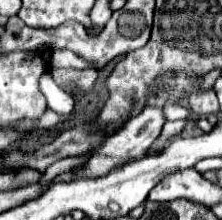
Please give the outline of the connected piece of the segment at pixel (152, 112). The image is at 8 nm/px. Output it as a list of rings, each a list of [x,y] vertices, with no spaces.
[[[145,107],[137,117],[133,117],[117,133],[113,133],[113,135],[109,135],[105,139],[105,143],[91,155],[91,159],[85,165],[85,169],[81,169],[81,173],[75,173],[75,175],[73,173],[63,173],[63,175],[59,175],[55,179],[55,183],[61,183],[61,181],[67,183],[67,181],[75,181],[75,179],[81,179],[81,177],[101,177],[101,175],[109,173],[109,169],[115,169],[125,165],[125,163],[129,163],[129,161],[137,161],[137,159],[145,157],[145,153],[151,147],[151,143],[161,135],[161,129],[163,129],[165,123],[167,123],[167,119],[165,119],[163,109],[159,109],[159,107]]]

